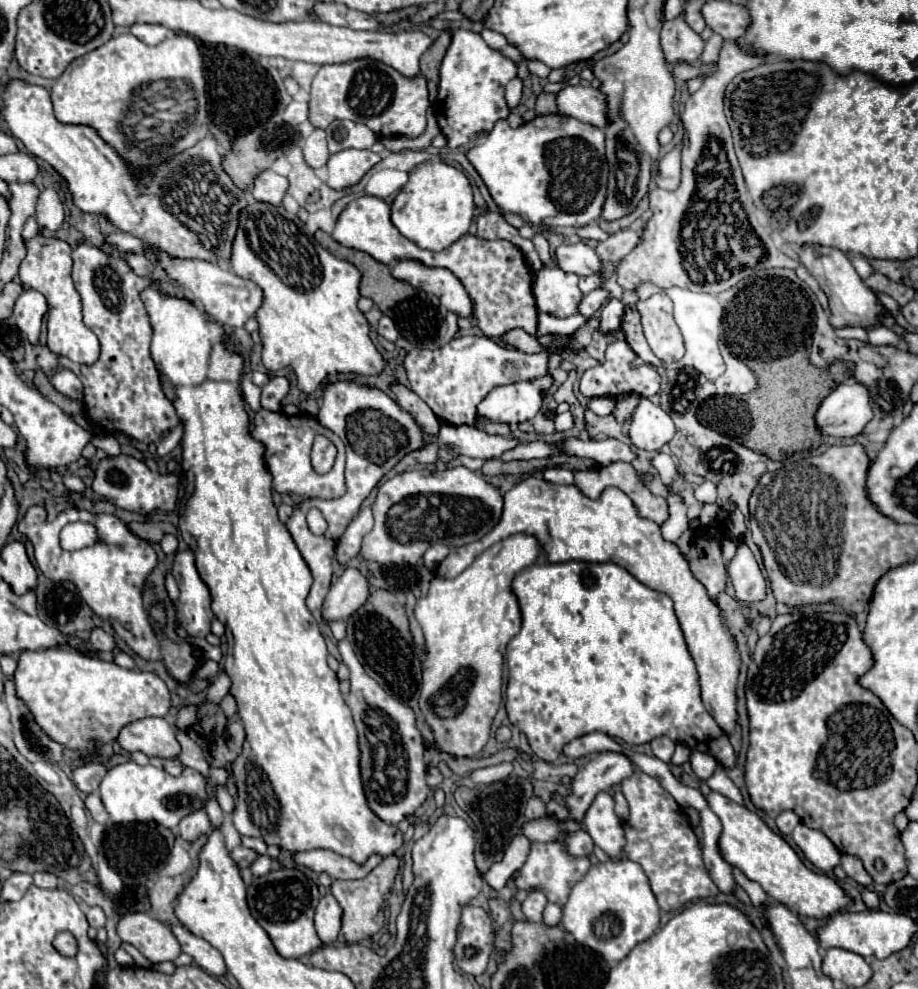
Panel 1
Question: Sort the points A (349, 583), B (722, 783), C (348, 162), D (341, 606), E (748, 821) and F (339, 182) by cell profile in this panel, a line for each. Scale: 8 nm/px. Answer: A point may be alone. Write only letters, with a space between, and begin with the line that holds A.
A D
B
C F
E

